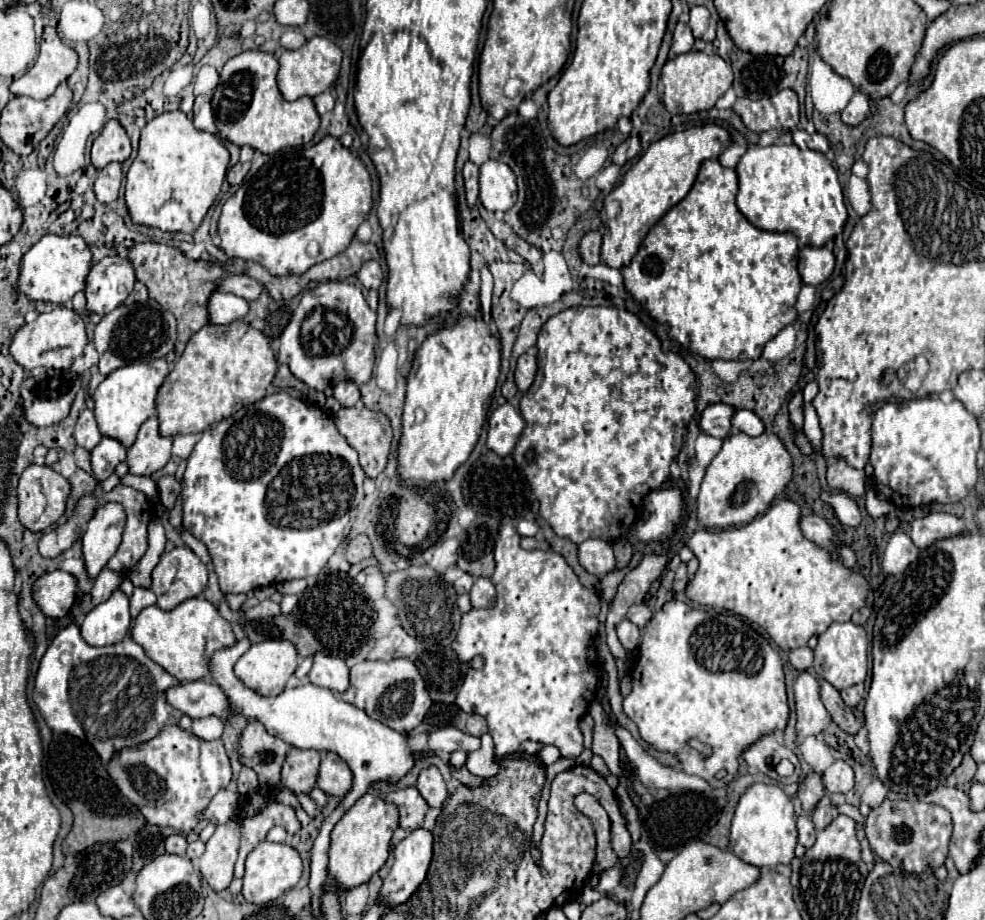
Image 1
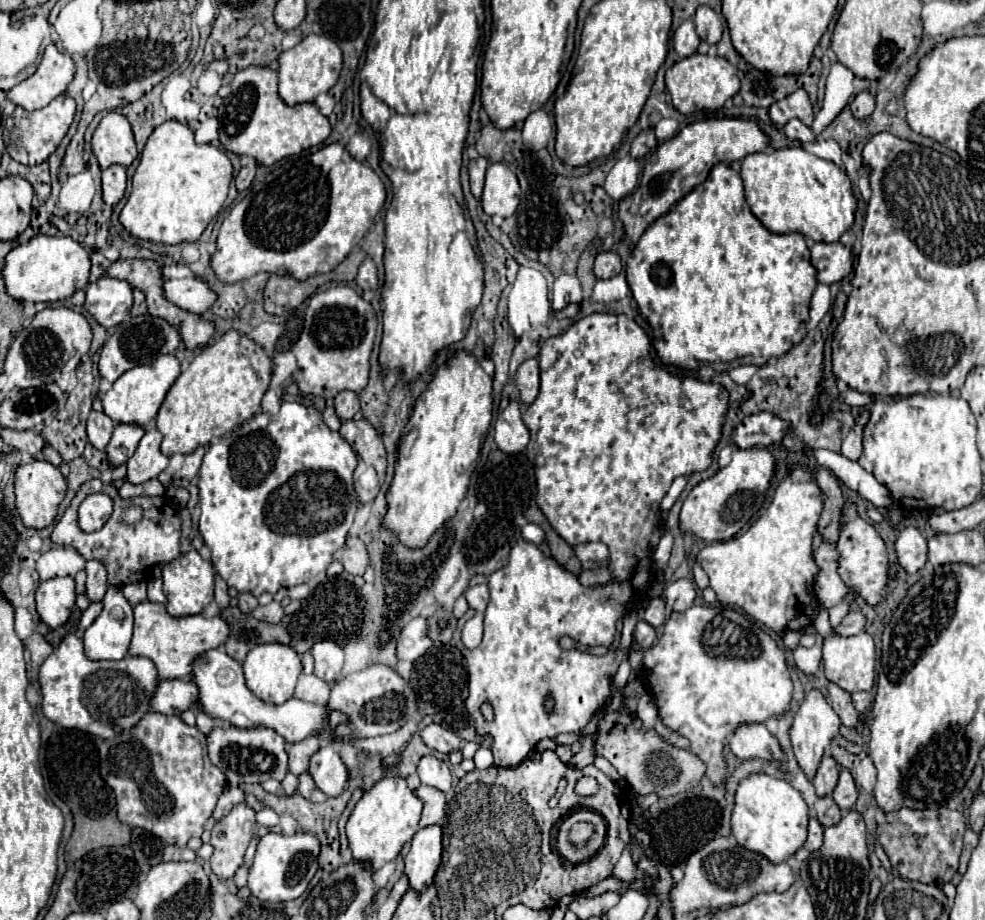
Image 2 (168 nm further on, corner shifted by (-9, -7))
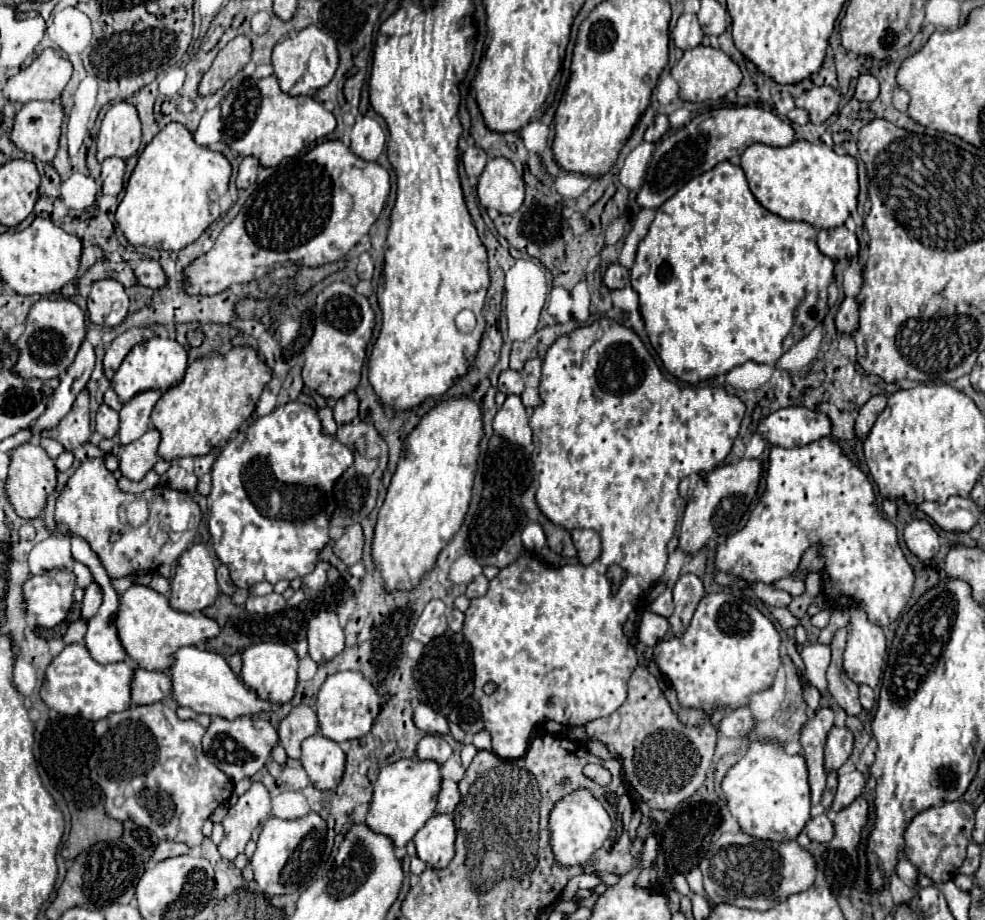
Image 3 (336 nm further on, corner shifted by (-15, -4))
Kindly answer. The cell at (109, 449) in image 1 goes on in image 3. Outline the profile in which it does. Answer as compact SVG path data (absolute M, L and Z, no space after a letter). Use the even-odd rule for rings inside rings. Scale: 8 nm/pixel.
M146 391L138 393L132 401L122 405L120 411L120 431L118 439L120 445L128 445L136 439L140 439L150 429L150 413L160 399L160 391Z

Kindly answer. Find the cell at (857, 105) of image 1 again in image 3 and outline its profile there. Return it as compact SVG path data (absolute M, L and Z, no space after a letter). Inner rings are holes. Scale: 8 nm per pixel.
M862 73L862 75L858 77L858 85L856 85L854 97L856 97L858 101L864 101L864 103L874 101L874 99L878 97L878 81L876 81L872 75Z

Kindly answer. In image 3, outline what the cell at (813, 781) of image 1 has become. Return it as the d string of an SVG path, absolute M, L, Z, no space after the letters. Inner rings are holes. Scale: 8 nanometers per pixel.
M832 727L832 731L828 733L824 757L826 773L838 771L848 761L850 753L852 753L852 733L846 727Z

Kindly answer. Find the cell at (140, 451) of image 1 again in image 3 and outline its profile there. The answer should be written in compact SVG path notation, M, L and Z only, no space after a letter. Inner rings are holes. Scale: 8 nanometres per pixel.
M154 427L148 429L138 441L126 445L120 457L122 475L132 481L144 479L144 475L152 471L160 459L158 445L160 445L160 433Z

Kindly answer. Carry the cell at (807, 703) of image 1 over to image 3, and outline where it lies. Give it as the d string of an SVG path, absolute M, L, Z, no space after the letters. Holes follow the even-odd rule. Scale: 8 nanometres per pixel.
M822 705L808 717L800 731L802 755L808 767L808 783L812 791L812 805L818 805L826 787L826 771L824 771L824 745L828 731L834 727L834 711L828 705Z

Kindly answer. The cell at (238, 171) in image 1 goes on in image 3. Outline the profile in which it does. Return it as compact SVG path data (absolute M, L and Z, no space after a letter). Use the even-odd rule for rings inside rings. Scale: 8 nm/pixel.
M244 157L240 163L240 171L236 177L236 185L238 189L246 189L252 181L256 181L256 173L260 169L260 161L254 157Z

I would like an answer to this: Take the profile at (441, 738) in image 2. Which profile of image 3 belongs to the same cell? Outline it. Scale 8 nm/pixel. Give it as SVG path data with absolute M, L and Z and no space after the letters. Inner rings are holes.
M420 705L414 711L414 723L422 733L432 733L432 735L448 735L448 721L446 717L438 715L432 711L428 705Z

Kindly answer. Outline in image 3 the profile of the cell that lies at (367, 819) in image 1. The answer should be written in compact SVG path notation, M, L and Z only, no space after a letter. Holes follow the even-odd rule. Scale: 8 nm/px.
M400 759L396 763L390 763L380 771L378 781L374 785L370 809L366 815L366 827L370 827L374 833L382 833L388 839L392 839L394 847L404 847L426 825L426 821L434 815L438 791L440 791L440 765L438 763L434 763L434 761L414 763L412 759Z

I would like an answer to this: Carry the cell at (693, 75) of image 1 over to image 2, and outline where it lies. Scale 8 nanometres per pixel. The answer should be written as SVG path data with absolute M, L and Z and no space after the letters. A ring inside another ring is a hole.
M692 54L688 58L678 60L672 68L666 70L666 88L672 96L672 104L680 114L690 114L696 110L718 110L724 106L728 98L732 98L738 88L740 80L736 68L726 58L712 58L708 54Z

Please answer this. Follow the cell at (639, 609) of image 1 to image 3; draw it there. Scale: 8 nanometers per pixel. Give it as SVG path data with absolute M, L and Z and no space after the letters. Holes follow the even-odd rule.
M666 589L662 595L658 595L652 603L650 603L650 609L656 613L656 615L662 615L662 617L670 617L672 611L674 611L674 603L672 603L672 589Z

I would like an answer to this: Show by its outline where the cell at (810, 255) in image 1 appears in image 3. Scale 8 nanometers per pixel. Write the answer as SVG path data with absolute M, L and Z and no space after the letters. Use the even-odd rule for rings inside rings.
M844 225L836 229L822 229L818 233L818 247L830 259L852 259L858 253L856 235L850 233Z

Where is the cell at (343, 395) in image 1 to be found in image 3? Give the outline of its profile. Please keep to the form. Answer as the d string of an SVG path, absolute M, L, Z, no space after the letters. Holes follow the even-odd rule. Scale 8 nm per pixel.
M348 393L346 397L338 399L338 403L334 407L334 419L336 419L336 423L342 425L342 423L354 421L358 417L358 405L360 405L360 401L358 401L356 393Z

